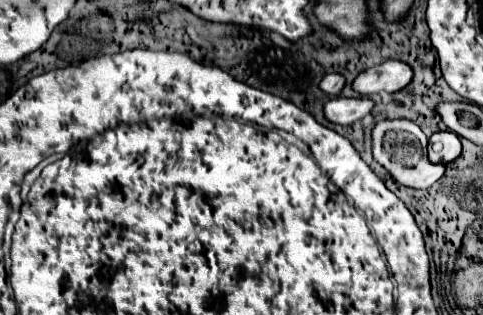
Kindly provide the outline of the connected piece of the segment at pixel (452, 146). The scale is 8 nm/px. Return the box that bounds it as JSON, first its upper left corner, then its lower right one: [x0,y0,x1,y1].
[429,131,461,163]

